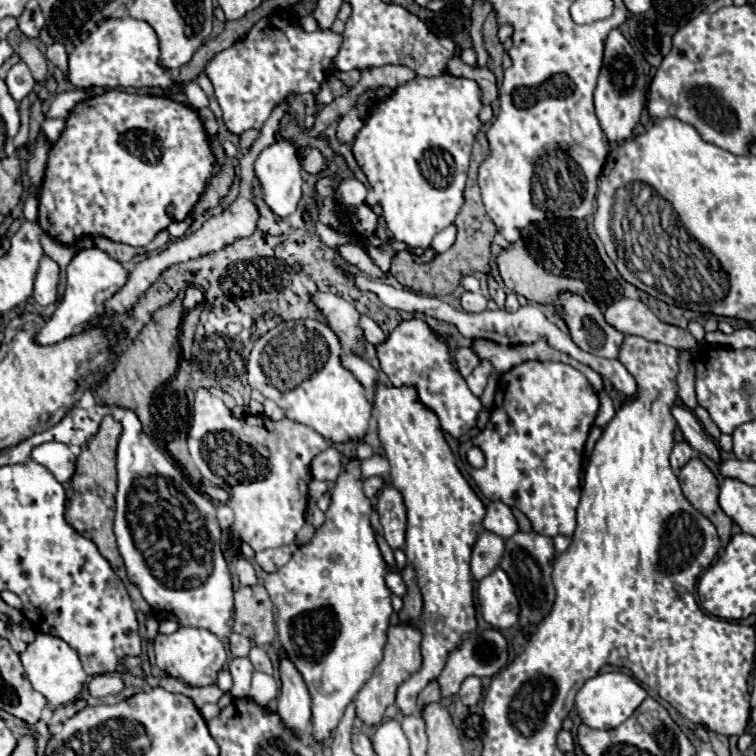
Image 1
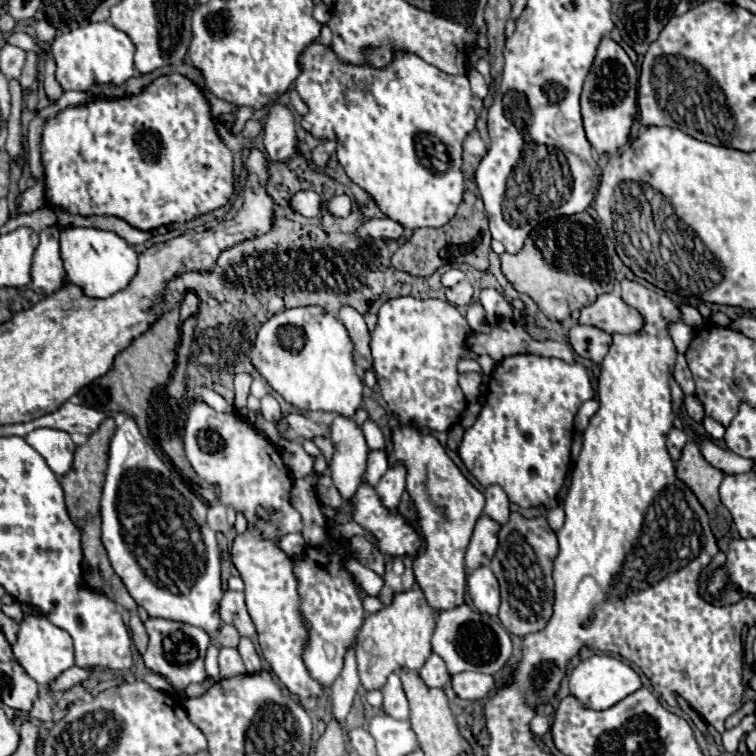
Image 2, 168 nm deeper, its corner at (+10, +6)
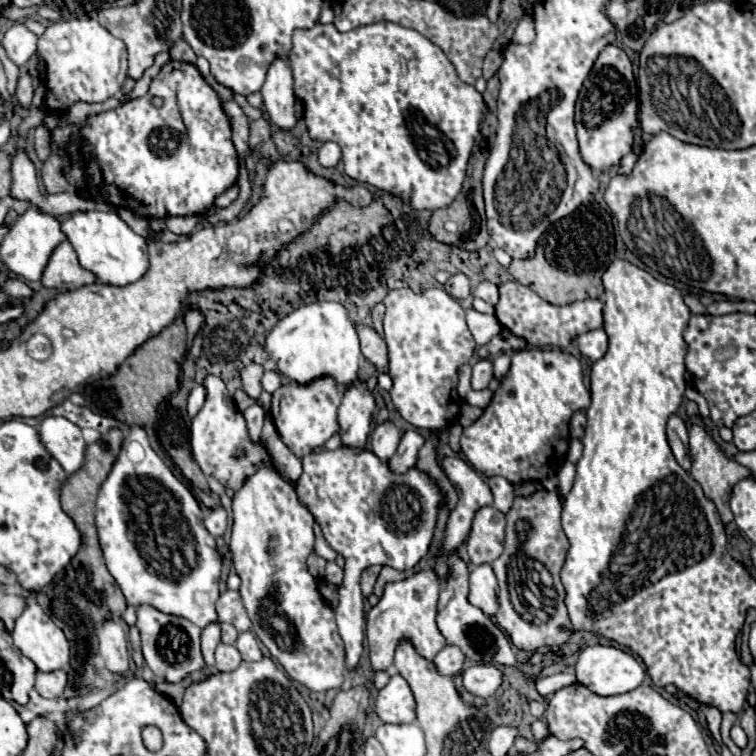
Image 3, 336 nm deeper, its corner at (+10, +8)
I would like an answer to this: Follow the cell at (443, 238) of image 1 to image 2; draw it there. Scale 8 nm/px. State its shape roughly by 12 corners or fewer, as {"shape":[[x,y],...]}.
{"shape":[[390,218],[366,220],[360,236],[398,240],[402,228]]}

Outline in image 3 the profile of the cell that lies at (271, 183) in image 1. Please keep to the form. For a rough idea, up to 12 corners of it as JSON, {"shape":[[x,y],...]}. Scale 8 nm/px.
{"shape":[[276,58],[262,86],[264,110],[282,132],[296,126],[292,70]]}

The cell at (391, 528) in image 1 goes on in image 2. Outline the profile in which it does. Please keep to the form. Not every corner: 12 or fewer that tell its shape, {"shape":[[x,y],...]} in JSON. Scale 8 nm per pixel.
{"shape":[[392,464],[376,484],[388,508],[400,504],[406,466]]}

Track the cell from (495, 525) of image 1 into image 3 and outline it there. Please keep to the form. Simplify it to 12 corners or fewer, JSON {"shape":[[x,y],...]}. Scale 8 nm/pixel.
{"shape":[[502,476],[488,478],[494,508],[506,514],[514,486]]}

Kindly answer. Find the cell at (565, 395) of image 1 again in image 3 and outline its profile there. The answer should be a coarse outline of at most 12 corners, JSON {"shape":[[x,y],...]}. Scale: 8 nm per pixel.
{"shape":[[514,352],[460,438],[482,474],[554,476],[590,406],[576,356]]}

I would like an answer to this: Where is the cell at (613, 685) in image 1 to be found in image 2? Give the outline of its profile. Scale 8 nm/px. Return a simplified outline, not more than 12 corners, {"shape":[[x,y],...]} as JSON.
{"shape":[[606,654],[570,672],[570,694],[606,710],[642,686],[626,662]]}

